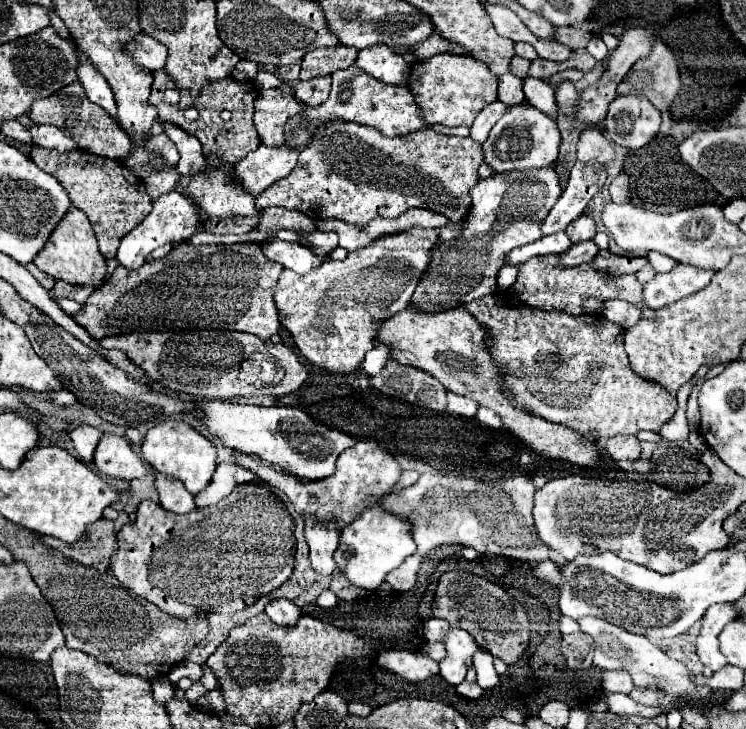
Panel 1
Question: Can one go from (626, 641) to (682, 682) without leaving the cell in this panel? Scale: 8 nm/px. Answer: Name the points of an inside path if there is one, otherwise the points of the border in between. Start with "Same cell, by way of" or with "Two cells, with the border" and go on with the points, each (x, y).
Same cell, by way of (668, 671)

